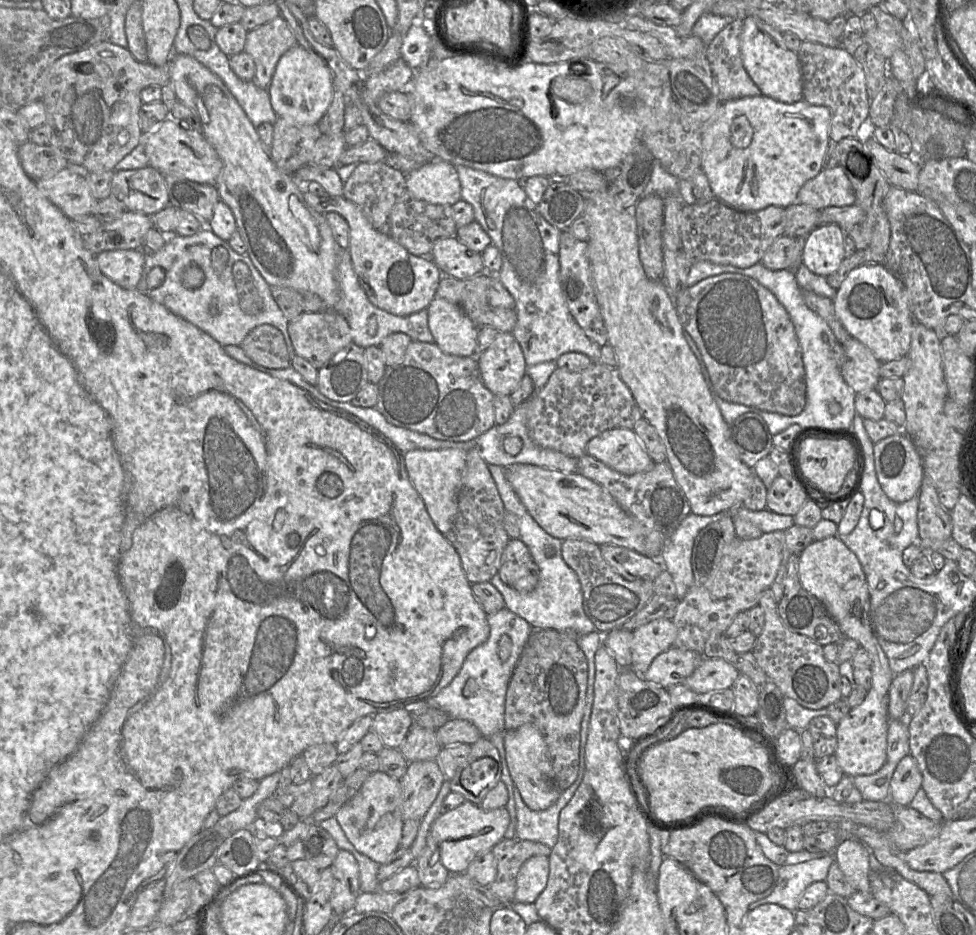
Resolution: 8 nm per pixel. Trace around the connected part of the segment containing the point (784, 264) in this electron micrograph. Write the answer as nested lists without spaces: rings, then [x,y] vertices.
[[[780,236],[765,252],[761,263],[770,270],[793,268],[802,256],[804,239],[805,237]]]

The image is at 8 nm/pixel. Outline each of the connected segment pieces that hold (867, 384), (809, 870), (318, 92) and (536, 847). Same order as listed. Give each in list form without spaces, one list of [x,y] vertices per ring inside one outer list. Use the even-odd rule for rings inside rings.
[[[850,337],[844,344],[846,361],[840,368],[845,382],[862,393],[876,389],[880,381],[881,363],[864,344]]]
[[[826,854],[798,864],[780,866],[779,879],[774,891],[767,897],[752,903],[750,909],[760,904],[777,904],[788,910],[798,910],[800,898],[812,883],[824,881],[834,856]]]
[[[295,45],[279,59],[267,92],[278,117],[304,125],[318,124],[333,99],[333,74],[318,56]]]
[[[513,837],[502,839],[491,849],[491,852],[496,861],[497,875],[491,884],[484,887],[488,887],[503,903],[511,904],[516,902],[516,882],[521,866],[531,857],[549,856],[551,848],[540,842]]]

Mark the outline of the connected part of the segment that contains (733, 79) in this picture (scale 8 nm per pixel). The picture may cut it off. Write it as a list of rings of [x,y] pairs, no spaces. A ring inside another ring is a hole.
[[[733,19],[706,48],[706,57],[722,102],[761,95],[748,75],[740,52],[743,20]]]

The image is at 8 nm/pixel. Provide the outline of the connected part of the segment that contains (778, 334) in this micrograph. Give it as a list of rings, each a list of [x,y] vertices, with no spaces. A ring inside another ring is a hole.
[[[722,273],[682,288],[674,303],[722,399],[786,416],[803,411],[806,382],[801,347],[787,310],[769,289],[743,274]]]

